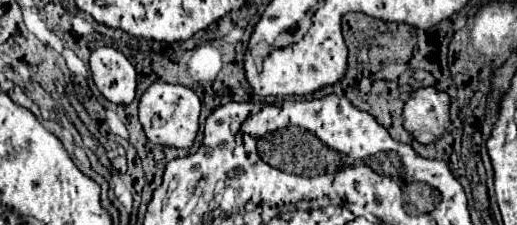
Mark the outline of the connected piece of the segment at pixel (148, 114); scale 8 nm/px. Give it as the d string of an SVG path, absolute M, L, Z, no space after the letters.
M164 81L152 83L142 99L140 99L140 123L144 127L146 137L154 145L166 145L176 149L190 149L194 145L196 133L198 133L198 119L200 119L200 99L196 93L184 85L170 85Z

